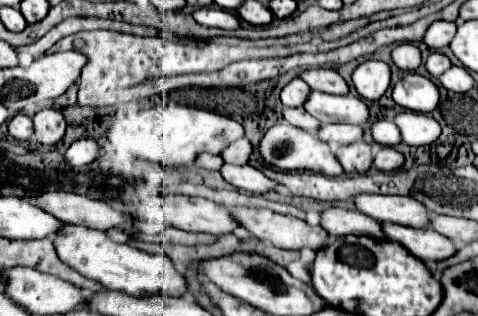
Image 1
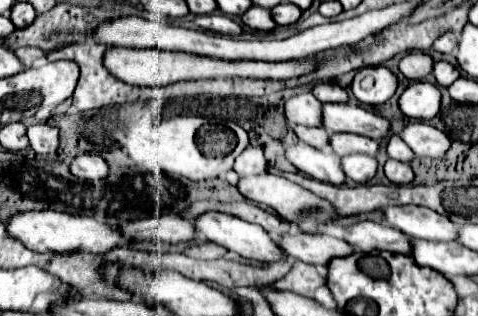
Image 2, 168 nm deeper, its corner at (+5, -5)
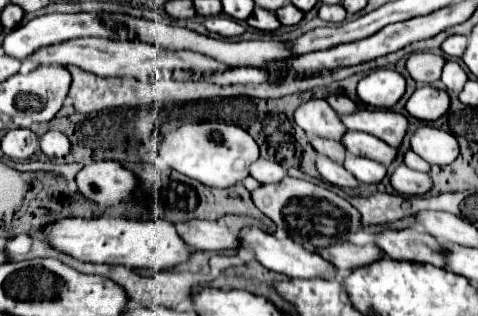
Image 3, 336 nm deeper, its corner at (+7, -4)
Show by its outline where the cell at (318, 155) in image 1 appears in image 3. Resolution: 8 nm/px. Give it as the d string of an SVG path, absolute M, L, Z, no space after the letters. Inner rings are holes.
M323 155L317 157L317 171L321 173L323 181L327 181L331 185L337 185L341 189L355 189L355 187L359 187L359 181L343 165L331 161L329 157L323 157Z

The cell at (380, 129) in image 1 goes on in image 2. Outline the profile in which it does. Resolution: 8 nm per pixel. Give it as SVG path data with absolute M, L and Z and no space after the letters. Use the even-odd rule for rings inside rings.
M393 134L389 138L389 142L387 142L387 154L389 154L389 158L401 160L401 162L411 162L411 158L413 158L411 148L401 140L399 134Z

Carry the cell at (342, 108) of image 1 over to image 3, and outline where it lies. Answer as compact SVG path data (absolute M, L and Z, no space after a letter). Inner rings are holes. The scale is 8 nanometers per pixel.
M357 107L351 115L341 115L341 121L349 131L365 131L371 133L385 143L399 147L407 129L409 121L405 115L395 113L391 109L363 109Z

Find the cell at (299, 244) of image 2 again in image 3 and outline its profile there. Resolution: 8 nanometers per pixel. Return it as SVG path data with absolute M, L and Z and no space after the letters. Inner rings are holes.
M337 243L333 247L319 249L319 253L323 259L329 259L343 273L349 273L357 267L367 267L369 263L383 259L383 251L375 243L367 243L363 247L353 243Z

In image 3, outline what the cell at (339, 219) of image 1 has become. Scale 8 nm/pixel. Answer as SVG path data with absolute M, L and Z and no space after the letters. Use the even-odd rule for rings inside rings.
M415 229L403 231L383 231L375 241L383 253L395 261L417 261L431 263L435 267L447 269L445 253L433 235L419 233Z

